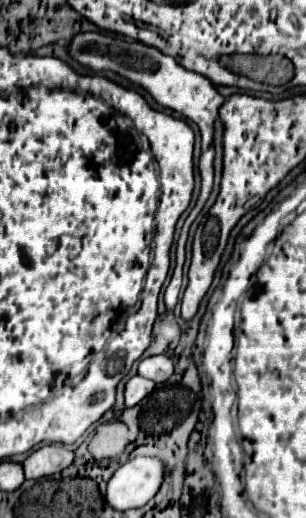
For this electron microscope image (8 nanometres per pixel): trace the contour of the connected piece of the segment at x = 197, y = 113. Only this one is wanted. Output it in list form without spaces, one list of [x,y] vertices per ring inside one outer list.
[[[87,31],[87,33],[77,33],[73,35],[69,47],[67,47],[67,53],[73,61],[77,61],[79,65],[91,69],[91,71],[113,71],[113,73],[119,73],[121,77],[129,79],[131,83],[143,87],[145,91],[151,93],[151,97],[161,105],[161,107],[167,107],[167,109],[173,109],[177,113],[181,113],[183,117],[191,119],[193,123],[197,123],[199,131],[201,131],[201,137],[203,137],[203,145],[201,145],[201,157],[199,157],[199,175],[201,175],[201,191],[197,202],[181,230],[180,237],[177,241],[176,249],[176,265],[173,271],[173,277],[165,289],[165,307],[167,311],[173,311],[173,307],[177,305],[177,299],[179,299],[179,289],[181,289],[181,277],[183,277],[183,269],[185,262],[185,248],[188,239],[188,234],[192,223],[195,221],[211,193],[211,187],[213,187],[213,143],[211,143],[211,137],[213,137],[213,121],[217,119],[217,111],[221,107],[221,103],[225,101],[217,89],[213,87],[213,83],[195,73],[195,71],[189,71],[185,67],[181,67],[175,59],[171,59],[169,55],[163,55],[159,49],[155,47],[149,47],[149,45],[143,45],[139,41],[125,41],[113,33],[101,33],[101,31]]]

